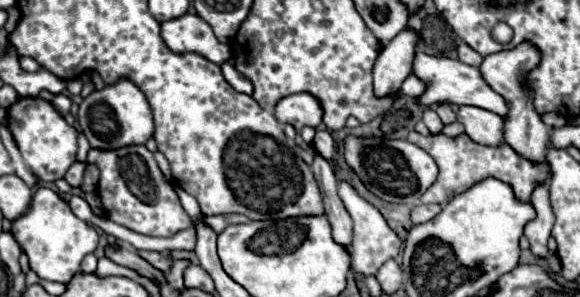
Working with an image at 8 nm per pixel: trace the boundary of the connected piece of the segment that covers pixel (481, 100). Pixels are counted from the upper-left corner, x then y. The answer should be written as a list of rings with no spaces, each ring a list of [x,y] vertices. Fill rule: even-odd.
[[[416,52],[414,56],[414,66],[412,66],[412,74],[418,76],[426,88],[424,94],[420,94],[416,98],[418,104],[422,106],[432,106],[432,104],[456,104],[456,106],[478,106],[490,112],[496,112],[500,116],[506,114],[506,102],[504,98],[500,98],[500,94],[496,94],[480,76],[480,70],[468,64],[462,64],[460,60],[452,60],[446,56],[428,56],[424,52]]]

